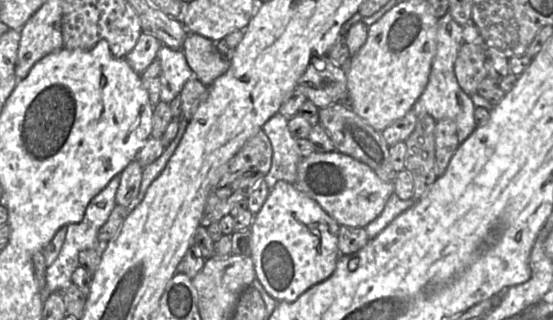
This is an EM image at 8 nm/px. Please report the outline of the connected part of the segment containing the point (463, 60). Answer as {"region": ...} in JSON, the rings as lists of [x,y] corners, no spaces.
{"region":[[[463,42],[454,62],[458,84],[469,96],[477,93],[478,85],[487,76],[484,47]]]}

